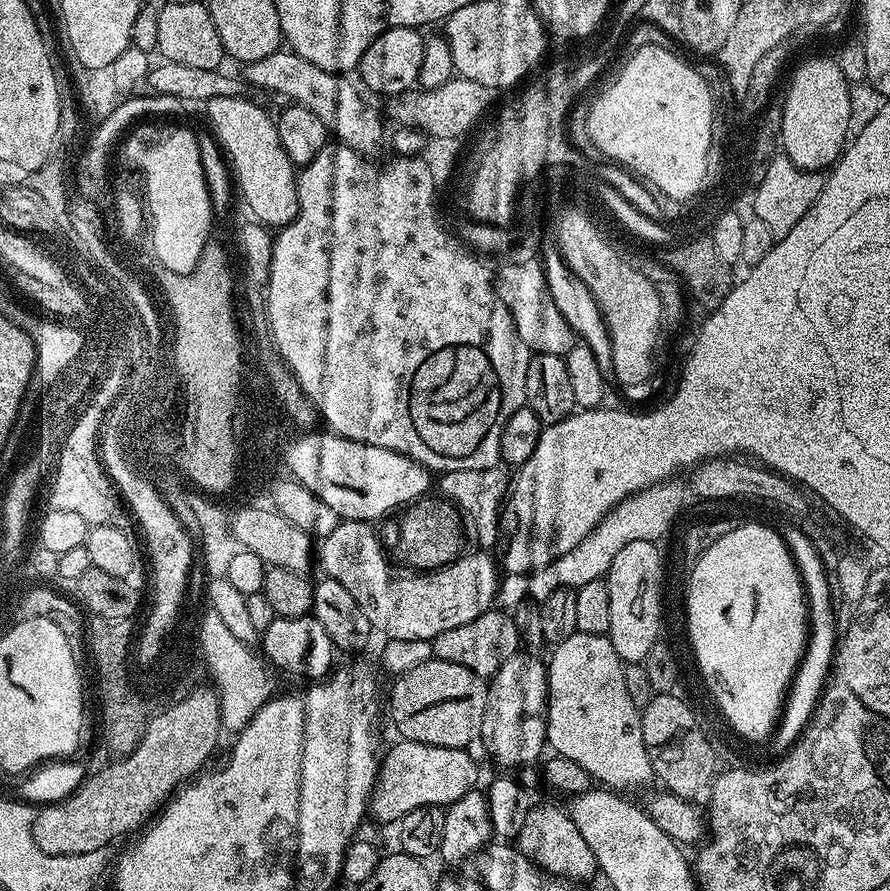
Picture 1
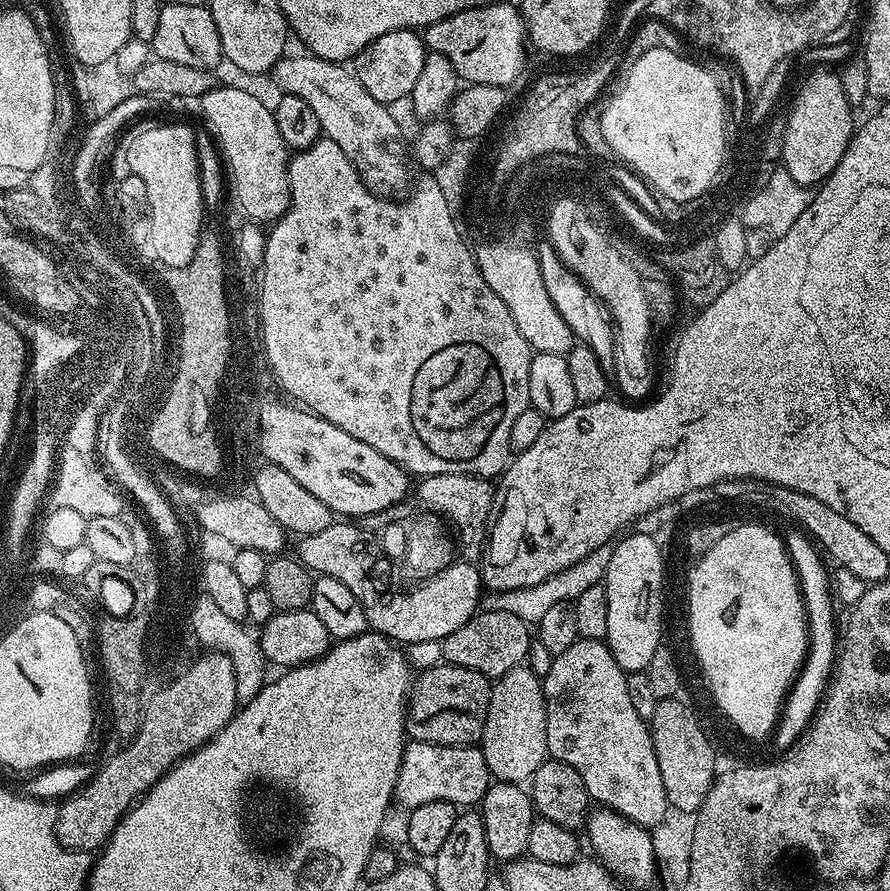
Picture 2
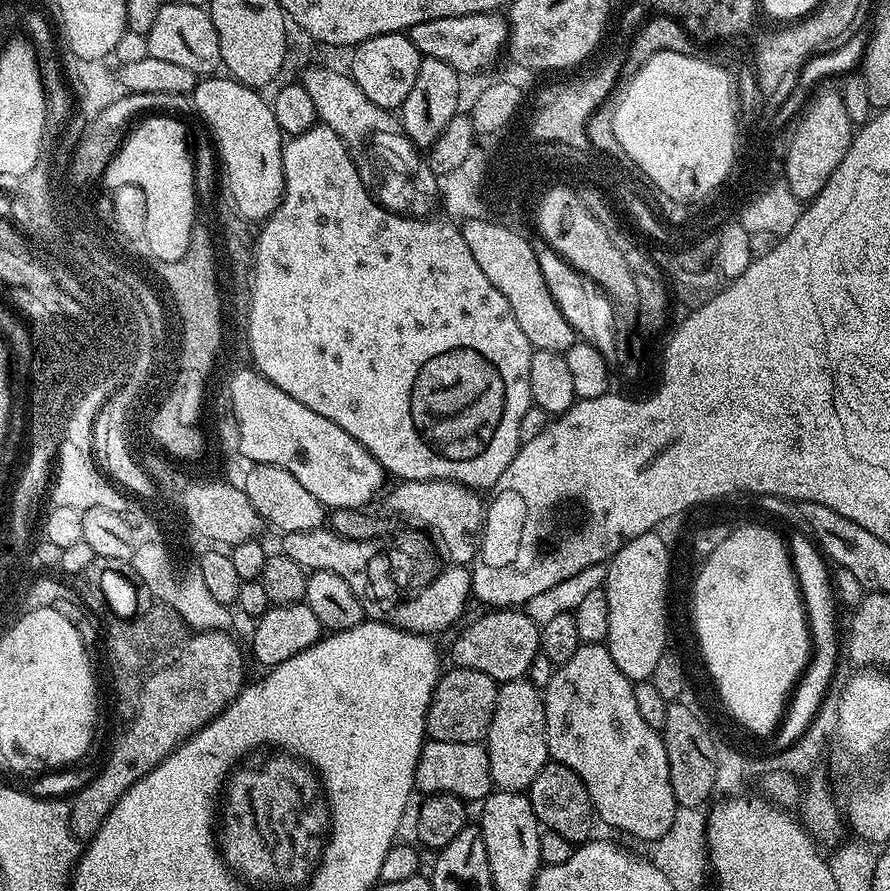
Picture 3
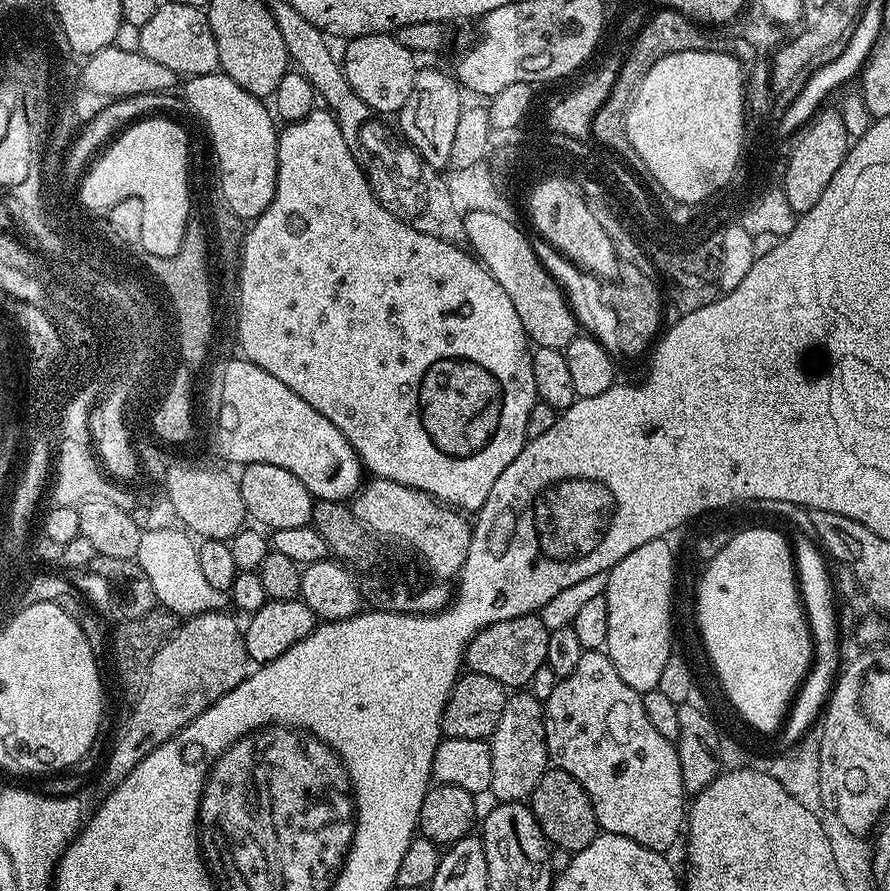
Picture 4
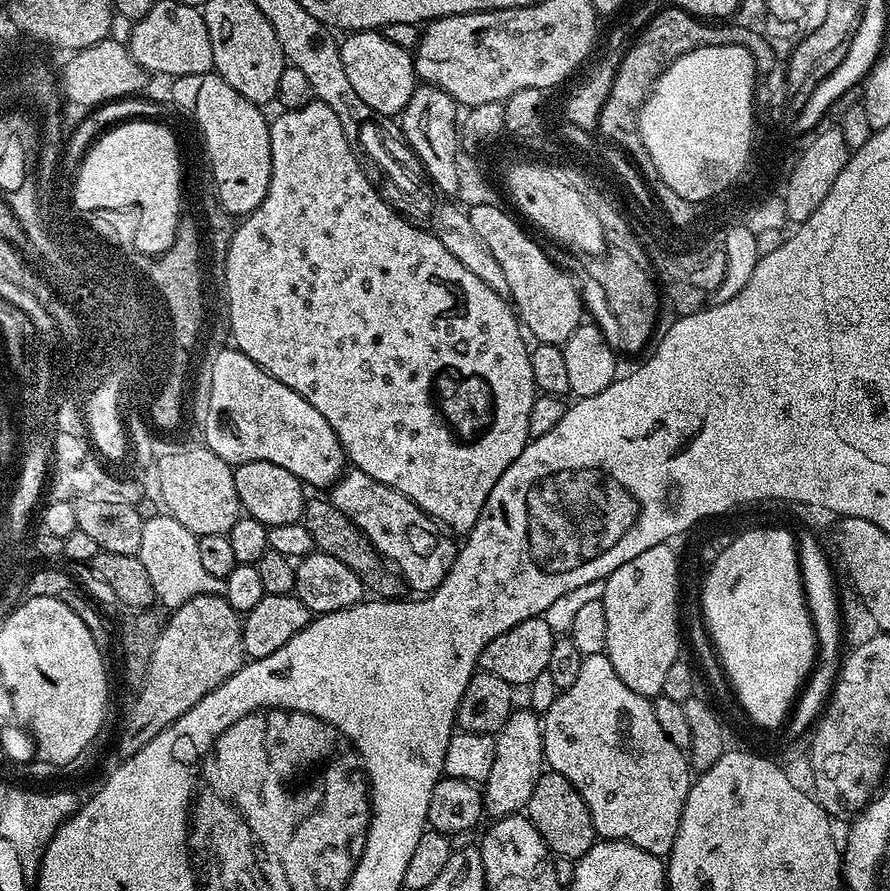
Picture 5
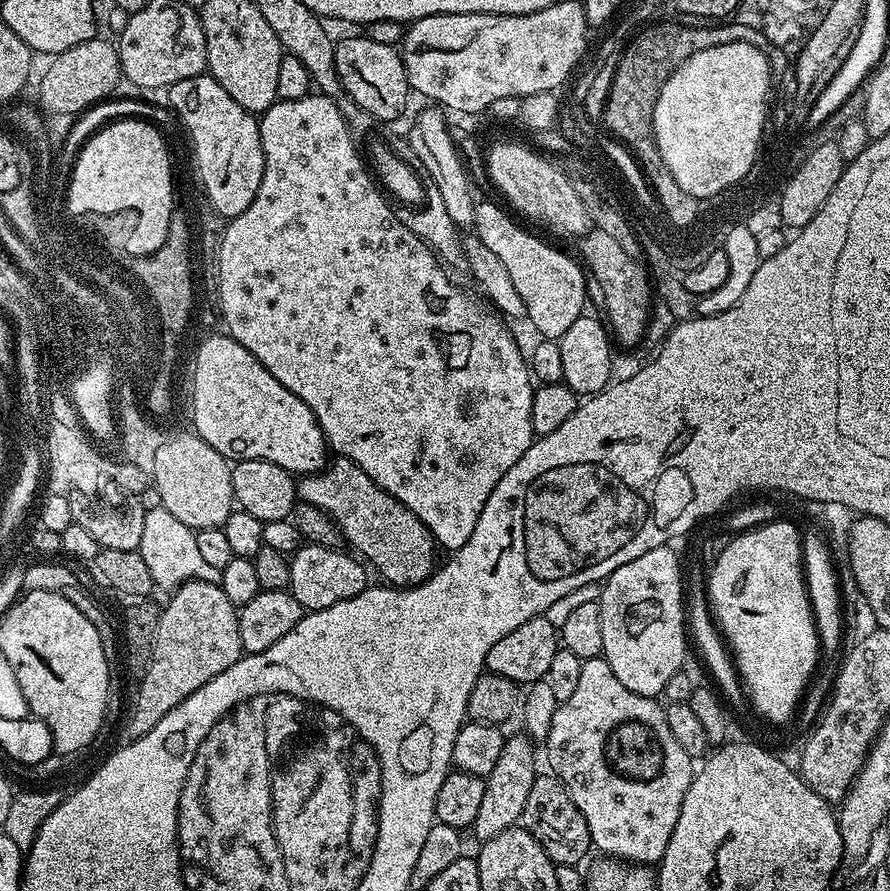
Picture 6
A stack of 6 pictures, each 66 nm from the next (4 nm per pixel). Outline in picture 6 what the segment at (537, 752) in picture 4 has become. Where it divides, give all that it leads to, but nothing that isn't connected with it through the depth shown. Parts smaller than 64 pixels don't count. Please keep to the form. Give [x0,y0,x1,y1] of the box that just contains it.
[474,735,538,842]

